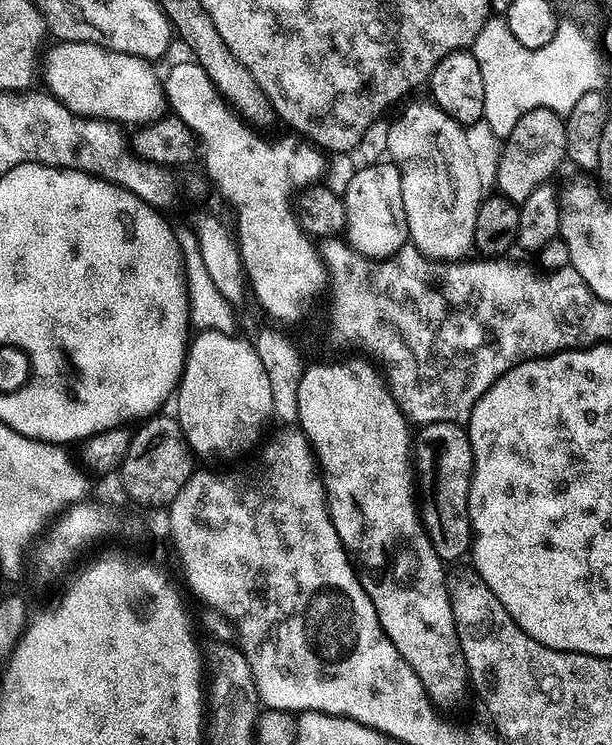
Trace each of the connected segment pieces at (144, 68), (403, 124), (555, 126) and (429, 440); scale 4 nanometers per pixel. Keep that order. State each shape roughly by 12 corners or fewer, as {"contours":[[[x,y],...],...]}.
{"contours":[[[65,40],[43,87],[75,116],[141,126],[165,115],[149,61]],[[431,102],[388,128],[408,240],[474,248],[486,189],[465,125]],[[565,117],[516,119],[496,168],[499,195],[520,205],[565,163]],[[423,425],[410,453],[420,523],[445,562],[472,546],[472,443]]]}

